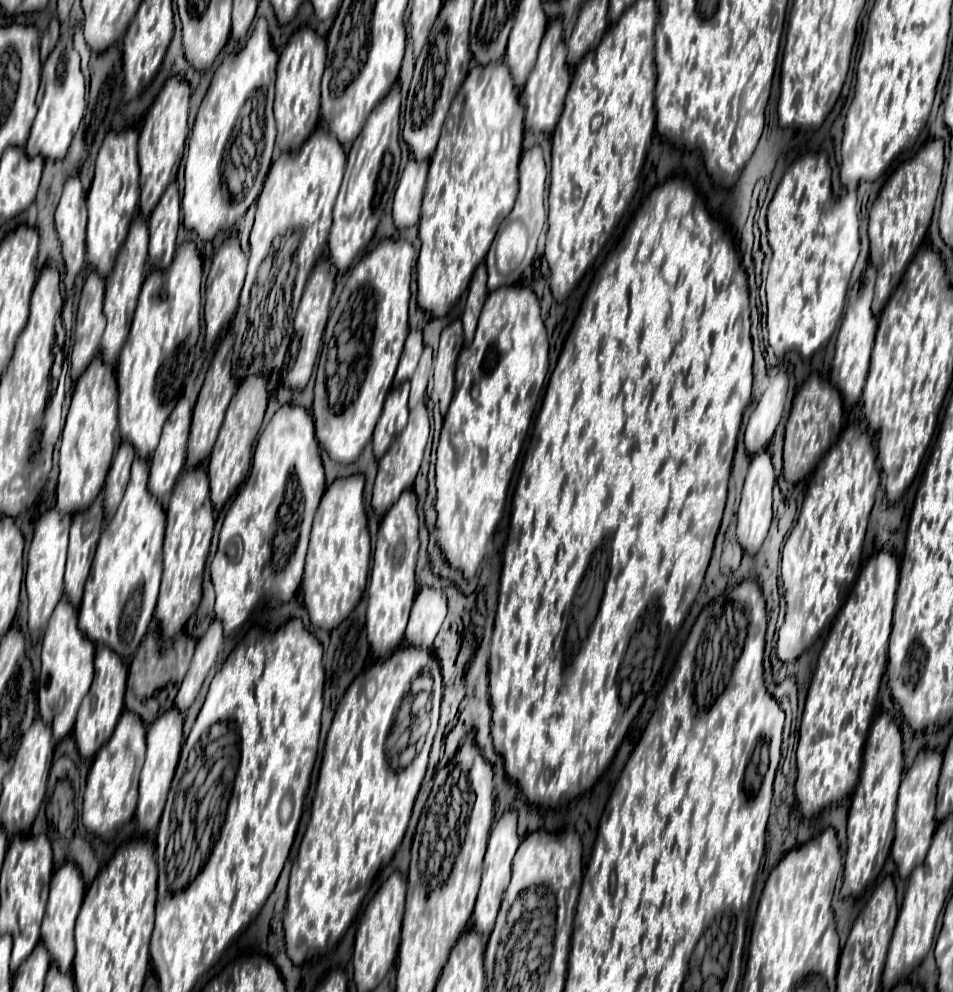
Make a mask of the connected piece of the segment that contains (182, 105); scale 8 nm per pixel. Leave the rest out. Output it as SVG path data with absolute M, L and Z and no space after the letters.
M170 78L144 118L144 126L138 142L138 162L142 170L140 172L140 186L142 186L140 214L144 220L150 218L166 186L176 180L180 160L184 156L186 136L188 136L188 104L190 104L190 86L180 78Z

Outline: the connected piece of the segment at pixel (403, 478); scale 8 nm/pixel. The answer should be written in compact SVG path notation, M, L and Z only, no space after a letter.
M418 404L414 410L410 410L410 420L408 420L408 426L404 428L404 432L392 442L392 448L380 460L378 476L376 476L376 484L374 484L374 498L372 498L372 506L374 506L374 512L378 514L378 518L382 518L392 508L392 504L400 498L400 494L404 490L412 490L420 464L422 464L422 458L424 458L428 434L430 434L428 410L424 404Z

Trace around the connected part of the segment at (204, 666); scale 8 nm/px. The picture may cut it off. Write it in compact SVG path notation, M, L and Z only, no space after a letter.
M214 620L208 628L208 632L198 640L196 644L196 652L190 664L190 670L180 686L180 692L176 696L176 708L186 714L188 708L192 706L192 702L196 700L210 668L216 664L218 660L218 652L224 646L224 634L222 634L222 624L218 620Z

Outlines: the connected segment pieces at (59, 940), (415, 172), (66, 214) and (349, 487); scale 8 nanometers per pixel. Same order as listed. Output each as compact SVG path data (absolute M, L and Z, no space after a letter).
M70 862L62 864L52 876L50 898L48 898L48 906L46 906L46 914L44 914L44 922L42 922L42 944L48 948L52 962L60 968L62 974L72 972L74 924L76 924L76 916L80 912L84 894L86 894L86 886L84 886L84 880L80 876L80 870Z
M410 160L404 168L400 184L394 194L394 226L398 230L416 226L420 220L420 202L426 184L428 162Z
M78 176L68 178L64 186L60 204L56 208L56 230L66 266L64 284L70 292L76 276L86 264L86 200Z
M364 476L336 480L326 492L312 526L302 596L310 622L324 630L338 628L360 602L370 570L370 532L364 510Z

